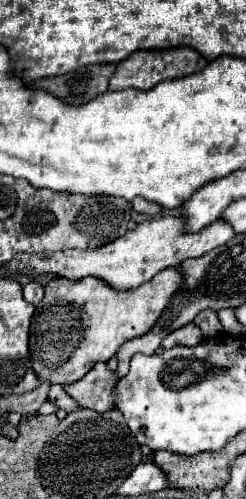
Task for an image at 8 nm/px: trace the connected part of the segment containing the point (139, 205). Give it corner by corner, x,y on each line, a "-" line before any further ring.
136,197
136,199
132,201
132,205
134,205
134,211
136,211
136,213
146,215
146,217
154,217
156,213
160,213
160,205
156,205
156,203
152,203
152,201
146,201
146,199
140,199
140,197

